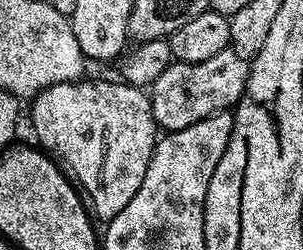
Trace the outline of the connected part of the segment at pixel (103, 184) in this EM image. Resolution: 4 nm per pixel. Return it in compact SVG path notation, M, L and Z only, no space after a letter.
M100 80L97 84L84 83L55 84L35 97L31 101L32 128L49 153L59 157L66 168L68 163L67 171L74 177L75 183L83 189L86 196L88 191L87 199L90 201L91 211L97 217L100 215L101 221L107 222L122 214L122 210L126 210L126 202L130 202L130 198L138 194L142 178L146 178L150 158L156 149L158 125L152 113L149 93L145 89L135 88L123 82L111 84L108 80Z

